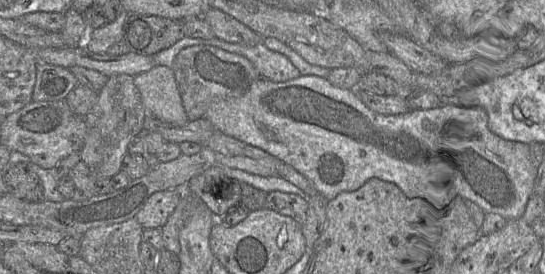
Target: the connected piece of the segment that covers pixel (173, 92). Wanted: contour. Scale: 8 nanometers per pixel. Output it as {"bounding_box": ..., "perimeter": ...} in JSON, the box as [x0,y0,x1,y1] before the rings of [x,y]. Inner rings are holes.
{"bounding_box":[134,66,189,126],"perimeter":[[[154,66],[136,75],[134,83],[149,116],[175,126],[189,122],[172,68]]]}

